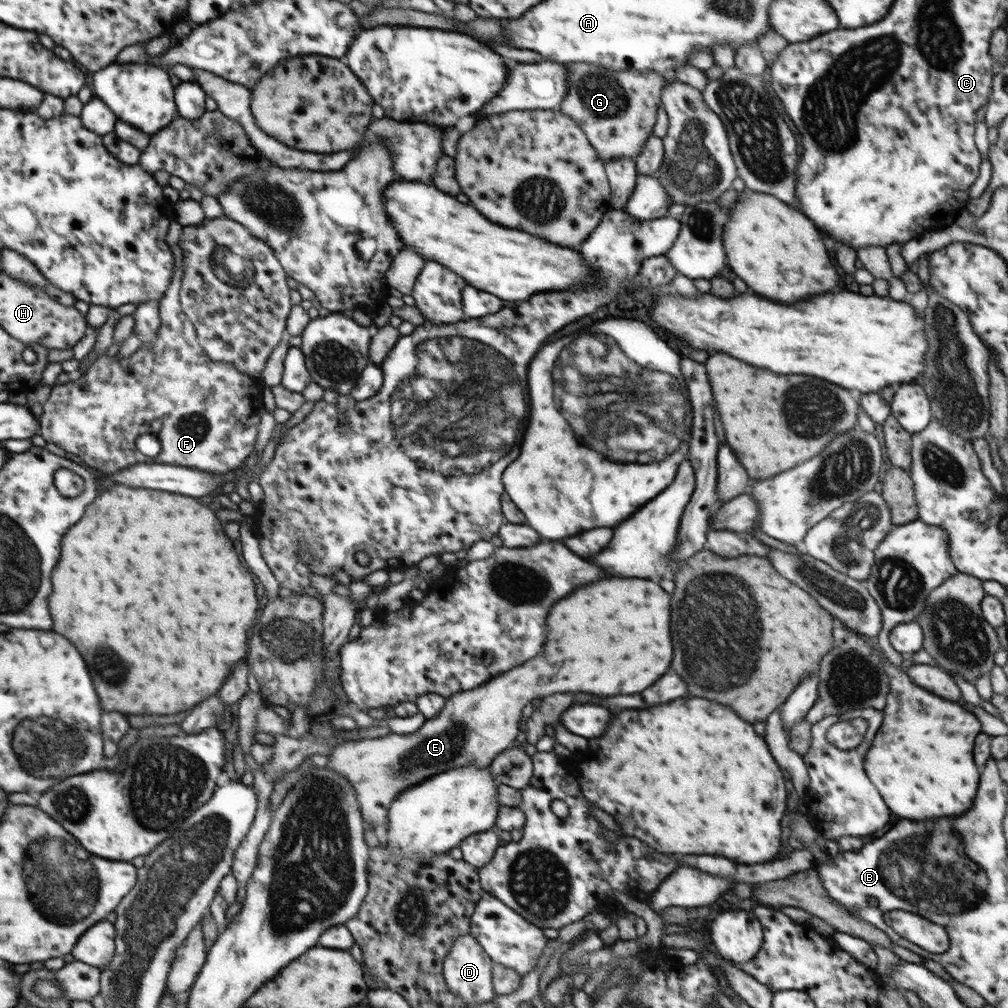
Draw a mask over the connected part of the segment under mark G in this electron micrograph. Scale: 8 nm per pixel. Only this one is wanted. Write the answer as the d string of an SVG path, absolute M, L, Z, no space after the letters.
M571 62L567 66L566 90L568 91L566 91L566 97L562 99L559 111L577 122L603 161L638 157L646 140L653 135L657 110L661 105L662 89L666 85L666 77L658 71L650 69L646 69L646 71L638 71L638 69L610 70L605 69L602 65L586 62Z

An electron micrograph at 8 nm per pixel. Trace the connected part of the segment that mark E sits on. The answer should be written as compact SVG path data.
M608 578L592 582L590 586L574 590L570 596L556 602L546 616L546 646L542 654L492 677L488 682L472 689L460 691L446 699L442 710L412 734L388 734L370 738L364 735L356 742L343 742L331 749L325 766L350 782L356 792L355 800L365 828L382 833L388 828L390 806L399 794L411 786L429 780L446 770L477 766L488 768L494 757L512 746L520 728L522 708L538 696L556 692L590 692L598 696L634 694L652 686L666 674L672 660L670 638L670 596L650 580L642 578Z

